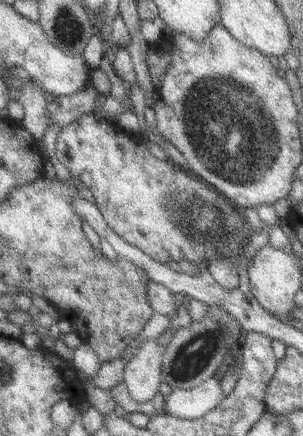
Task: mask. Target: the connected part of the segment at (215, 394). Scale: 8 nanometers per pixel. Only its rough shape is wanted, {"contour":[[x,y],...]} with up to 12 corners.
{"contour":[[210,376],[195,387],[171,388],[165,413],[197,419],[224,395]]}

